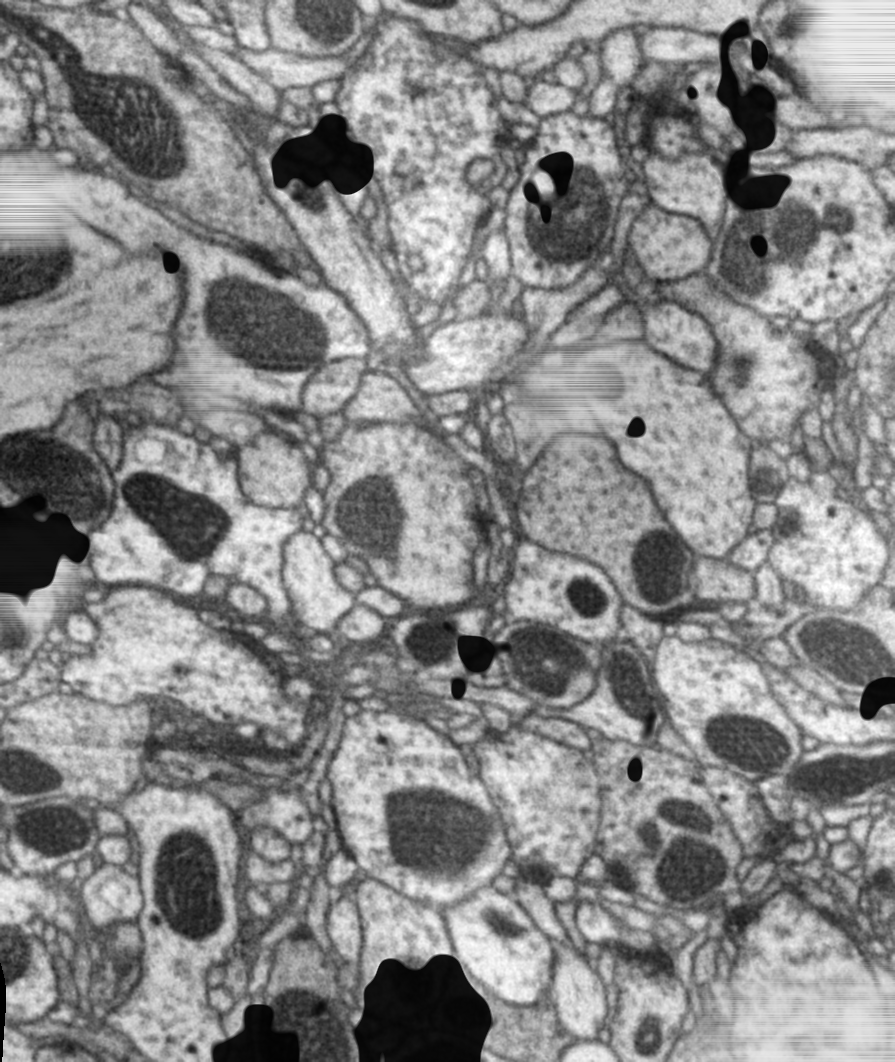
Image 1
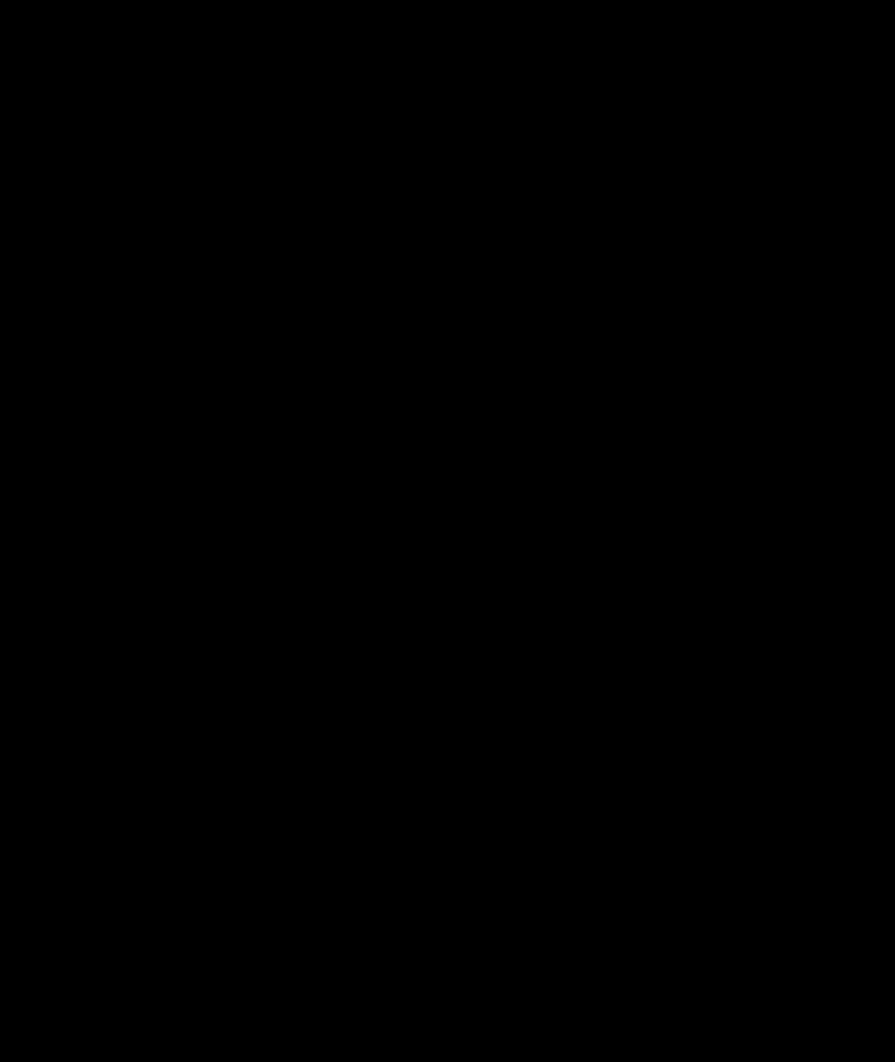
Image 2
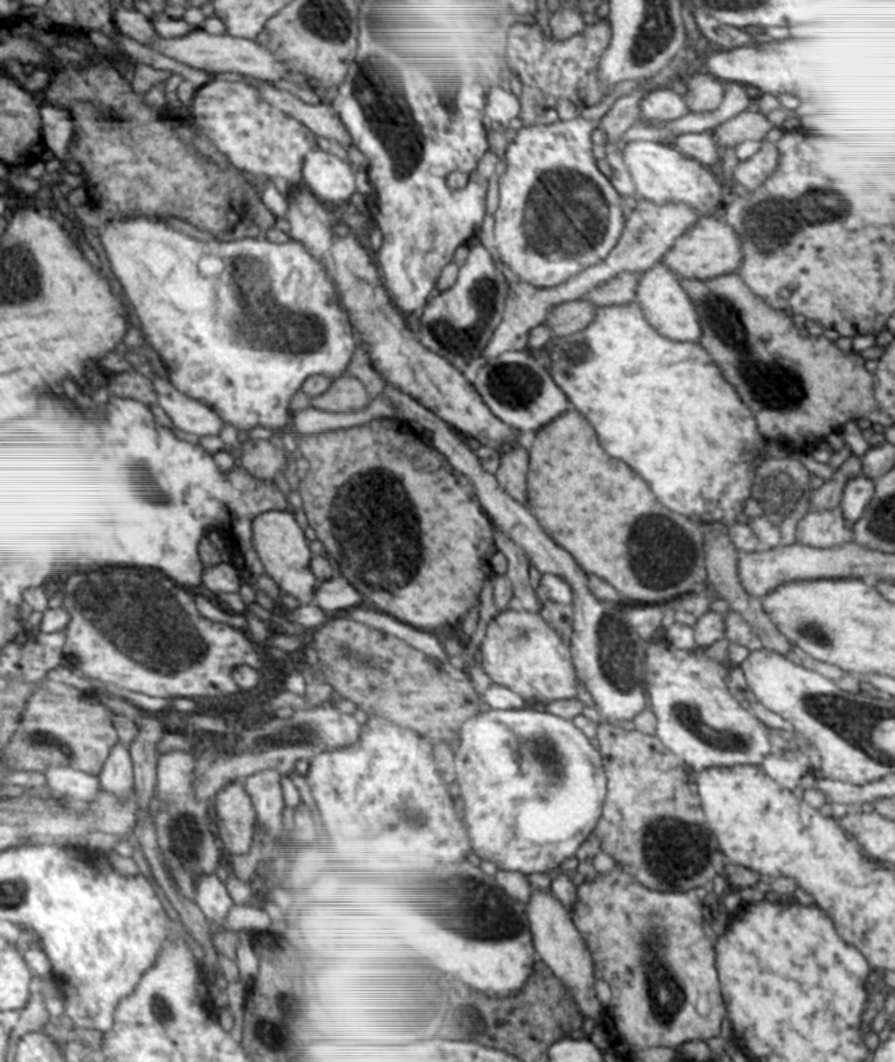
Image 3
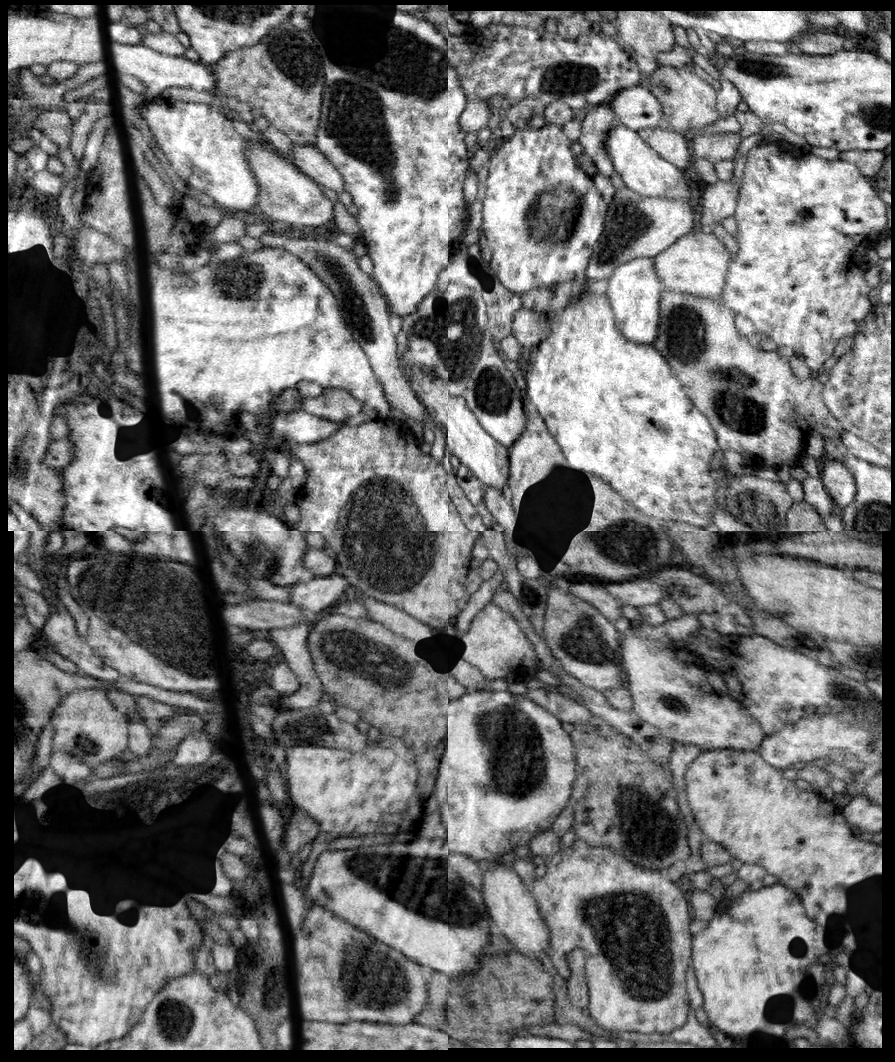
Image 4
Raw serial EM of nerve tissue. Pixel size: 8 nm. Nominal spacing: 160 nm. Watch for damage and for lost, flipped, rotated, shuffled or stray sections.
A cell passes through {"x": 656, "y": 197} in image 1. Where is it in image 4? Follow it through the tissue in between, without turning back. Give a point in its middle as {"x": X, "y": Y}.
{"x": 641, "y": 168}

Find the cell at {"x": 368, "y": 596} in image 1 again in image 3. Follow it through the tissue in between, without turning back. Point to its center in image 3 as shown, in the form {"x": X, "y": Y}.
{"x": 336, "y": 594}

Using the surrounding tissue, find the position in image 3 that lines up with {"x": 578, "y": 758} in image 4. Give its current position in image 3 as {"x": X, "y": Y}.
{"x": 601, "y": 773}

